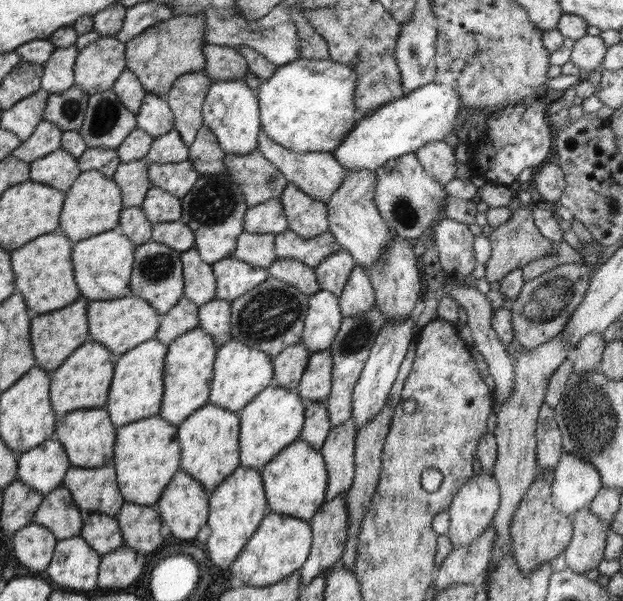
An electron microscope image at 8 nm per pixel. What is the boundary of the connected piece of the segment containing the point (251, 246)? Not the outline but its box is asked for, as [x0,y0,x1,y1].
[233,231,277,269]

